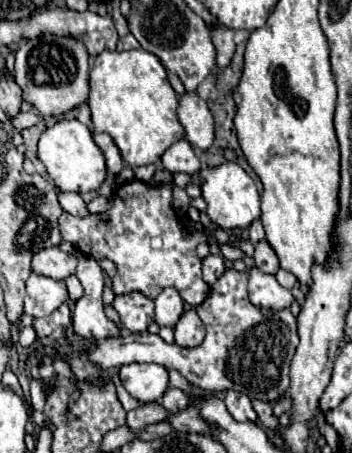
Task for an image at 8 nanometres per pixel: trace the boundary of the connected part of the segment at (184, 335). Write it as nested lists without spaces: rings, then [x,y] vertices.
[[[188,309],[182,313],[182,317],[178,319],[178,323],[174,327],[174,335],[176,335],[176,343],[180,347],[196,347],[196,343],[204,341],[206,329],[204,329],[204,323],[200,321],[196,309]]]

